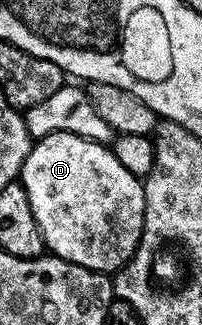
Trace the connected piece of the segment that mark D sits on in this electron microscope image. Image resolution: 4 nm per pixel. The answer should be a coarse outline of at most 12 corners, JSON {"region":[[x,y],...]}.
{"region":[[40,136],[18,179],[46,251],[118,273],[143,180],[108,145]]}

